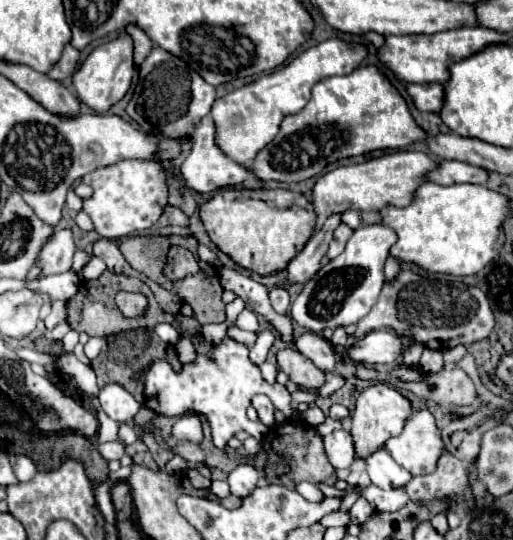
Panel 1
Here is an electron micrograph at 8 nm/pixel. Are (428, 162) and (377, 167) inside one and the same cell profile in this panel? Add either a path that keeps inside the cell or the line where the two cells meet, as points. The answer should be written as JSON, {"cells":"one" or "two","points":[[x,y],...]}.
{"cells":"one","points":[[416,158]]}

